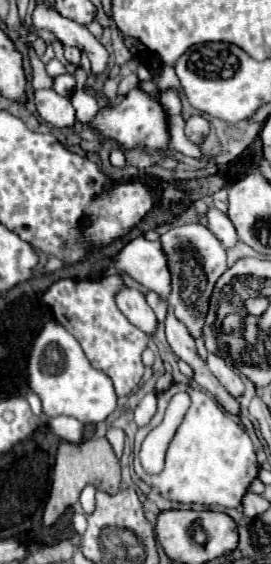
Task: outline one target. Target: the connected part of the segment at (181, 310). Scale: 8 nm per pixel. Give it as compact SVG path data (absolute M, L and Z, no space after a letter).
M184 224L180 228L170 228L160 236L162 252L168 262L168 270L172 276L172 292L166 298L178 320L186 324L194 338L202 334L202 322L208 310L208 300L216 280L224 274L226 266L226 252L220 240L206 228L204 224Z

